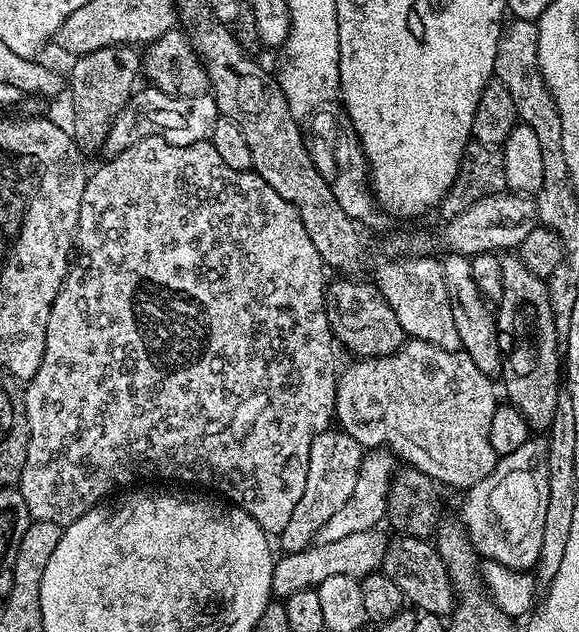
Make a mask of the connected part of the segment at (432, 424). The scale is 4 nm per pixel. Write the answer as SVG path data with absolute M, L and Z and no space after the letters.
M413 338L407 339L402 348L398 352L394 352L391 356L376 356L373 358L358 358L353 361L354 368L341 369L338 376L338 389L336 390L336 402L334 403L334 414L336 424L343 432L347 432L352 438L356 438L356 442L362 445L363 449L371 448L388 448L401 461L402 459L409 467L422 471L437 482L444 486L447 484L450 488L459 488L465 490L476 486L476 482L484 482L484 478L488 478L488 474L492 474L492 470L498 461L496 450L492 450L492 442L488 440L490 423L492 422L492 414L498 408L500 396L494 393L495 381L491 377L480 372L479 367L472 362L466 351L459 350L449 352L448 350L440 350L438 346L432 346L423 340Z

